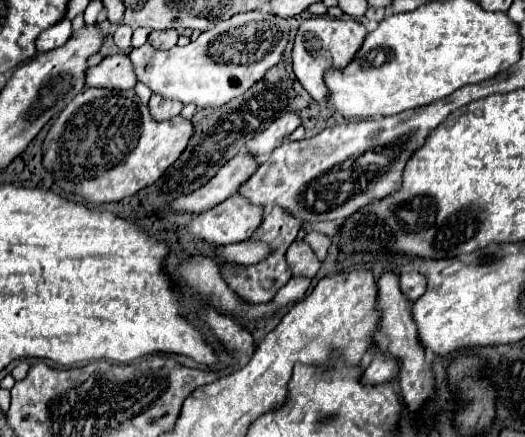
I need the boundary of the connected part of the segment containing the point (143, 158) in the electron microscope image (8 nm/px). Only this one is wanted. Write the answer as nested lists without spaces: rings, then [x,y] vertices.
[[[95,87],[85,89],[73,97],[73,101],[61,111],[57,121],[51,125],[43,141],[43,167],[53,173],[55,183],[65,193],[79,195],[93,205],[121,201],[123,197],[135,195],[143,187],[155,183],[187,147],[187,141],[191,135],[191,121],[179,117],[181,109],[183,109],[181,101],[161,99],[159,95],[151,95],[149,109],[147,109],[147,105],[139,101],[133,89],[127,89],[127,91],[95,89]]]

